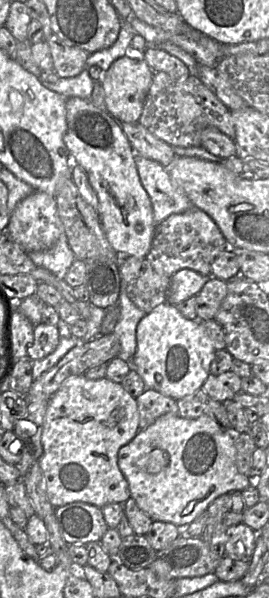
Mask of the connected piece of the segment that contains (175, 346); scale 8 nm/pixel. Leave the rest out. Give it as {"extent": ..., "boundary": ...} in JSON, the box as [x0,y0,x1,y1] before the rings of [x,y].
{"extent":[128,302,216,400],"boundary":[[[165,302],[146,313],[137,325],[136,341],[135,355],[128,361],[132,362],[132,367],[137,370],[147,388],[178,400],[200,390],[210,375],[210,364],[216,349],[200,321],[185,318],[176,305]]]}

